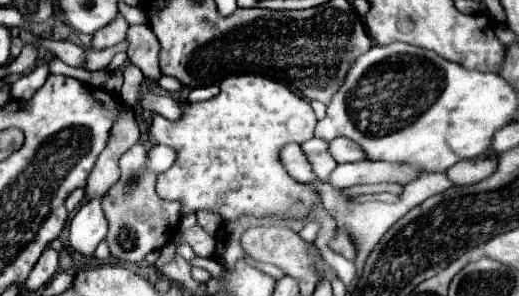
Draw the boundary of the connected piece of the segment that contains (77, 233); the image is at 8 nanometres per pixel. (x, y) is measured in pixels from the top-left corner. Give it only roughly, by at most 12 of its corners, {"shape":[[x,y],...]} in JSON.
{"shape":[[100,198],[68,226],[72,252],[92,256],[108,232]]}

